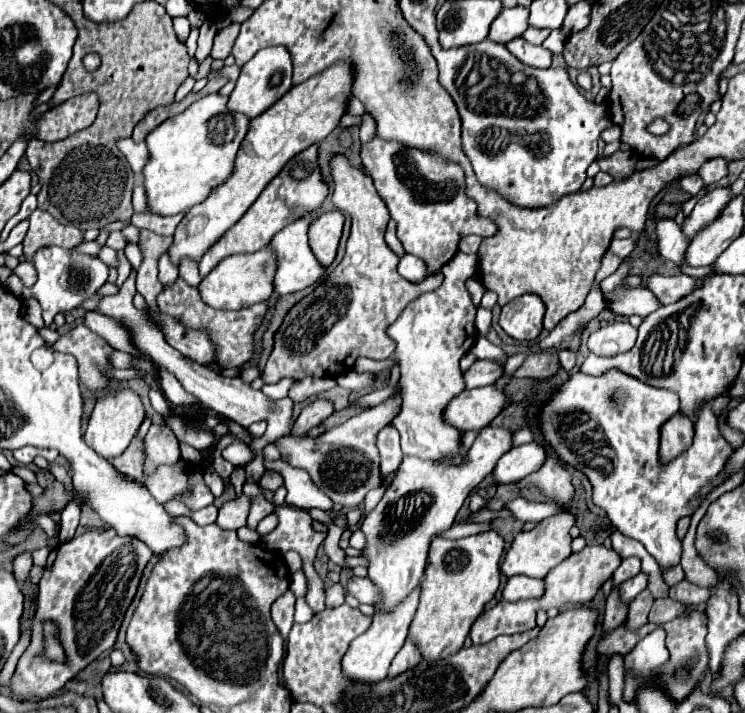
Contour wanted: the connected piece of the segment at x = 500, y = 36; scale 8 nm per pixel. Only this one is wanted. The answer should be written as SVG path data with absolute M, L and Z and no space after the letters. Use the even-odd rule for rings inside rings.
M514 6L504 8L500 16L492 22L488 38L498 44L508 44L514 38L520 38L528 28L528 8Z

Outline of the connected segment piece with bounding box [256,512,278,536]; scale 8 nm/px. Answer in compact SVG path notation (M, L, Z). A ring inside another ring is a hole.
M272 512L272 514L268 514L268 516L258 524L258 528L256 528L256 530L258 530L258 534L262 534L262 536L264 536L264 534L270 534L276 526L278 526L278 516Z

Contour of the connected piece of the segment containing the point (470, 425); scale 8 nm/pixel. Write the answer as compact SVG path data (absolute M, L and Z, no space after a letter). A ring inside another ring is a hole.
M496 386L464 390L448 404L444 410L444 420L462 432L478 432L486 428L508 404L510 396Z

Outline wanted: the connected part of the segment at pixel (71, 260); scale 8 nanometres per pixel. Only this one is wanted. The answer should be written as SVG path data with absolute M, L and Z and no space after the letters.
M60 246L40 248L34 256L34 266L38 270L38 282L32 287L25 287L15 274L11 274L5 282L11 292L22 298L36 298L44 310L44 325L49 327L54 322L54 316L60 312L72 312L84 300L94 296L100 286L108 280L108 266L100 258L92 258L82 252L64 250Z

